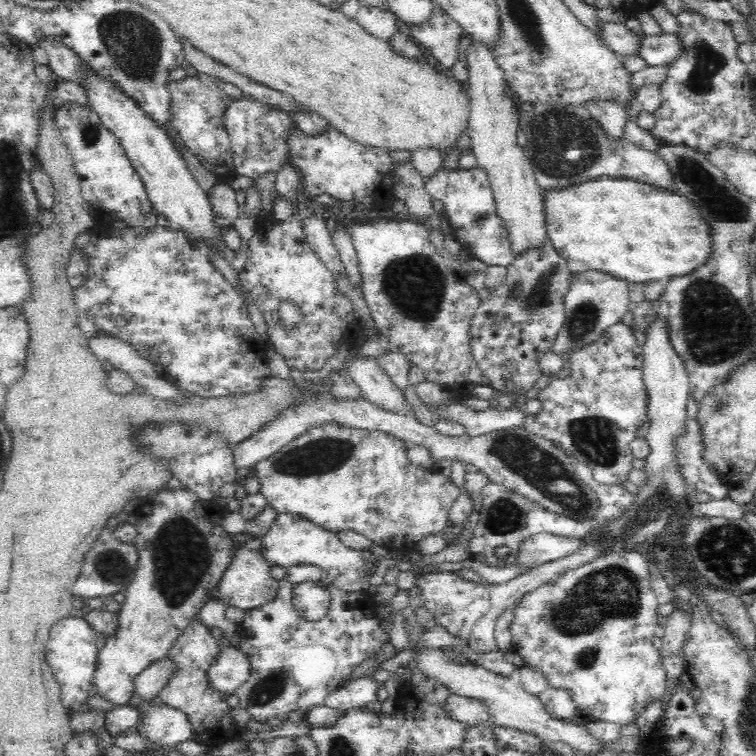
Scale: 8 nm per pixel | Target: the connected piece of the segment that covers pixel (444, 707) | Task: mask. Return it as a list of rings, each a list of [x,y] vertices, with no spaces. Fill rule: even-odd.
[[[450,693],[443,701],[439,702],[441,712],[449,718],[462,723],[485,723],[488,721],[484,705],[479,700],[464,698]]]

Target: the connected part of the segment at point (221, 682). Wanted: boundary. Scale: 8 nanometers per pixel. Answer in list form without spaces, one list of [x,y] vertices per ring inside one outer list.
[[[222,647],[215,662],[208,668],[209,688],[222,694],[235,694],[241,684],[248,681],[250,676],[250,660],[236,647]]]

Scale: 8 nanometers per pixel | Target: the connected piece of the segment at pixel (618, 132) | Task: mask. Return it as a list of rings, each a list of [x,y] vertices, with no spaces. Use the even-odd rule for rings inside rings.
[[[588,102],[586,105],[592,121],[602,129],[608,140],[616,142],[623,138],[624,126],[628,121],[627,113],[617,104],[611,102]]]

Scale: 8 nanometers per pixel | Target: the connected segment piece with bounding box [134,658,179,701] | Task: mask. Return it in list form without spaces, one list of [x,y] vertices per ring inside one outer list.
[[[161,658],[148,666],[148,669],[136,678],[134,692],[140,696],[140,700],[151,701],[163,688],[166,688],[166,684],[171,682],[171,677],[178,670],[174,660]]]

